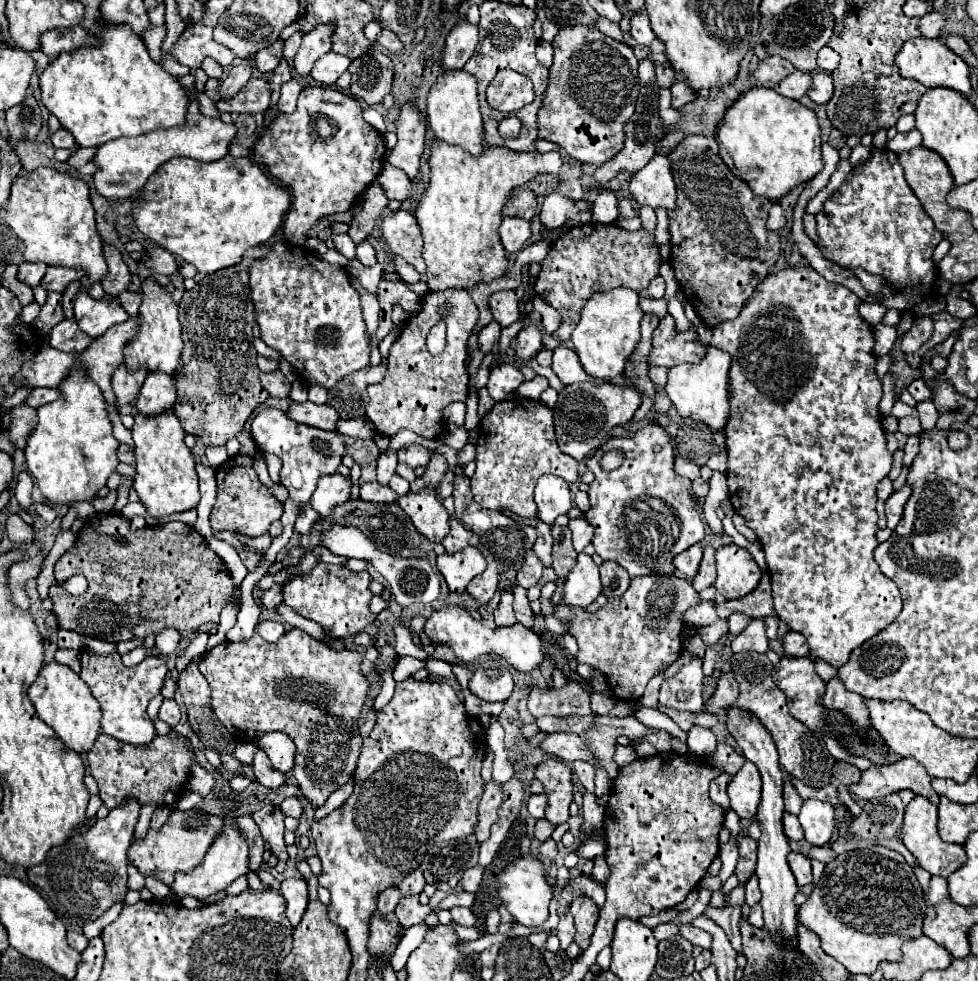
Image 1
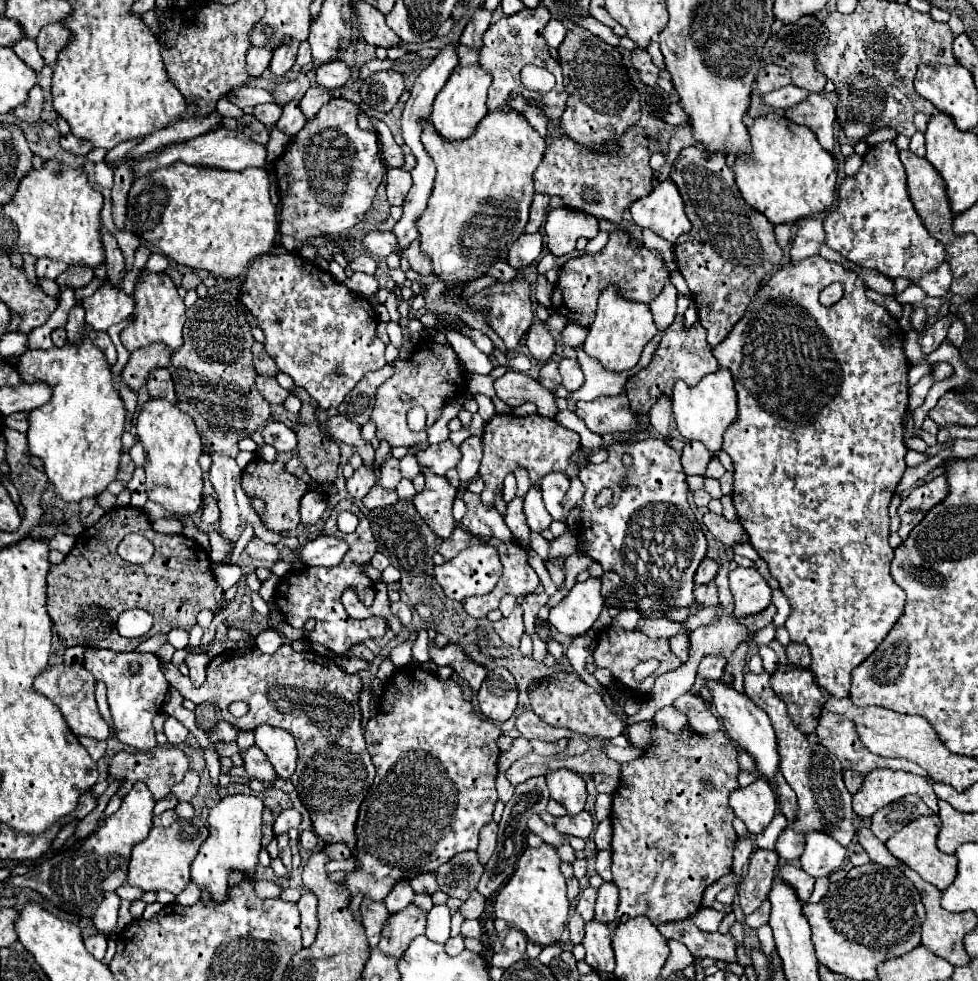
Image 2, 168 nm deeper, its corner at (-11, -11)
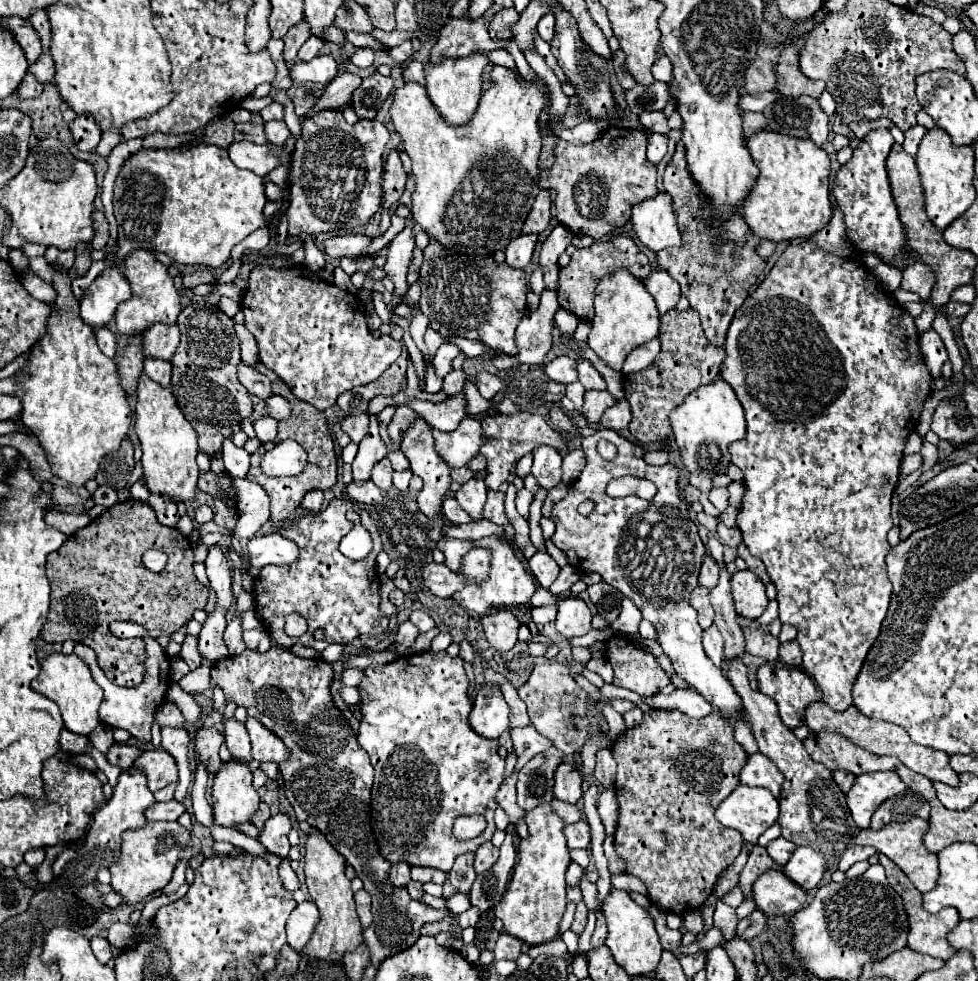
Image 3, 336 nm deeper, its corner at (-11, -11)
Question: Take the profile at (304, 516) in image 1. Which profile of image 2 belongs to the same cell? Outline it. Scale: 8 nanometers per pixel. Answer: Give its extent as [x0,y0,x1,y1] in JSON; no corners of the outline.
[301,491,327,525]

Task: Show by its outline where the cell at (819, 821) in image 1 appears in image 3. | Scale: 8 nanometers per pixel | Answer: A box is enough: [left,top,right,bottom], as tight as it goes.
[783,847,839,891]

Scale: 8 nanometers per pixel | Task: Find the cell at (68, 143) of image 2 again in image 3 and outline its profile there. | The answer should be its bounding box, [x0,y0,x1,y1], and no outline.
[69,115,101,151]

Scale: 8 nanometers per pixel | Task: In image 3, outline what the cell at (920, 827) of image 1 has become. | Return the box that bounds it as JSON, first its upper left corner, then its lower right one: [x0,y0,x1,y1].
[855,819,939,893]

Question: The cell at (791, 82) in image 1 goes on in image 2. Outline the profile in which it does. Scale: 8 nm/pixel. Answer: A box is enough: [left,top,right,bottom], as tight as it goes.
[761,85,809,109]

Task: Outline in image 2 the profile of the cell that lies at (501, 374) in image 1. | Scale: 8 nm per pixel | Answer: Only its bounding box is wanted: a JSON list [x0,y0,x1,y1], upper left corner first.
[495,371,557,419]

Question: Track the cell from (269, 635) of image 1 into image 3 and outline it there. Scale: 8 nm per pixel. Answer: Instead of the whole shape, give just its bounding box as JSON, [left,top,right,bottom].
[243,629,271,651]

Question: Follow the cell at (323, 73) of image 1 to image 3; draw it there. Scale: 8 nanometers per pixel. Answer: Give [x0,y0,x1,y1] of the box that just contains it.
[289,55,337,85]

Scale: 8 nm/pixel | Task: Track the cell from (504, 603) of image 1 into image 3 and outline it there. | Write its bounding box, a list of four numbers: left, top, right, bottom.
[481,609,521,651]

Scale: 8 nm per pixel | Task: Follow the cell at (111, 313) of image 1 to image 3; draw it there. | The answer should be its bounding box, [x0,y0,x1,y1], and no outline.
[81,269,131,327]

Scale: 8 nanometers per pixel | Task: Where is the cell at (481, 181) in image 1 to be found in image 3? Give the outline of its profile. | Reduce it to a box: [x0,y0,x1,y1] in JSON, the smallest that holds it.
[391,65,545,255]

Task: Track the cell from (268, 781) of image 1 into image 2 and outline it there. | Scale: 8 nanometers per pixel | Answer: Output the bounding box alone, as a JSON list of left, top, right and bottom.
[241,745,277,785]

